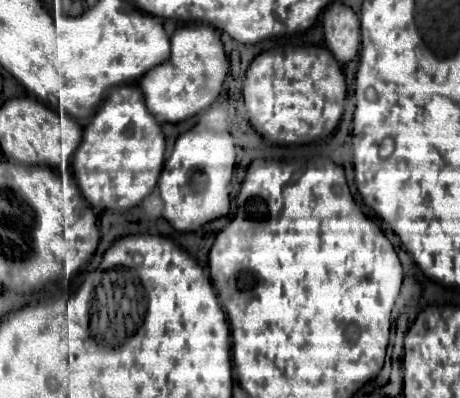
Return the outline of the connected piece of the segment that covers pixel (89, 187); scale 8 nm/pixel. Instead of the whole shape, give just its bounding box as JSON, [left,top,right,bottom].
[73,84,165,210]

